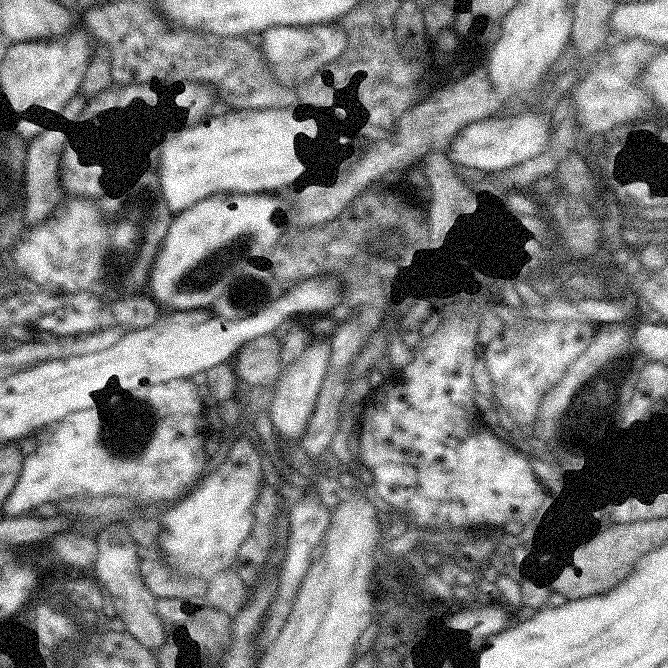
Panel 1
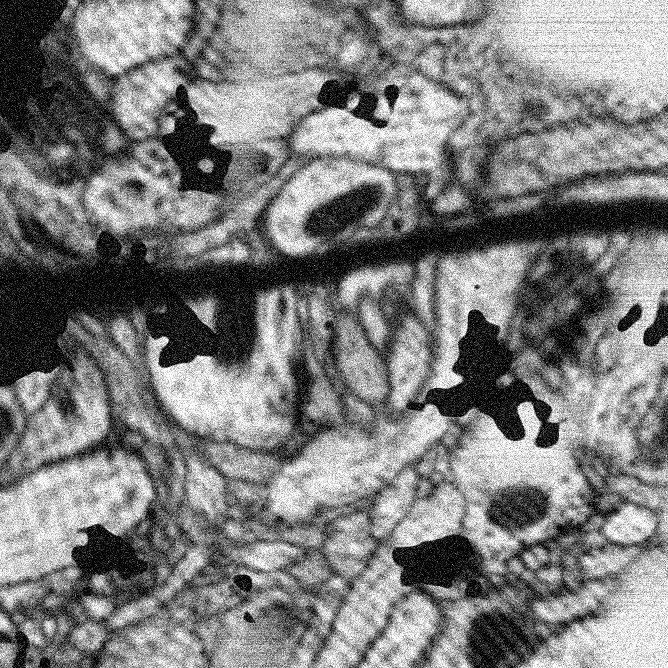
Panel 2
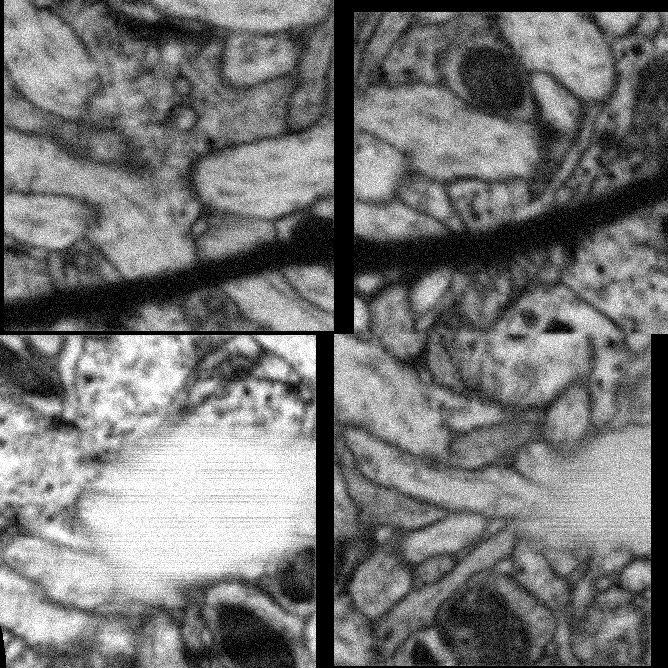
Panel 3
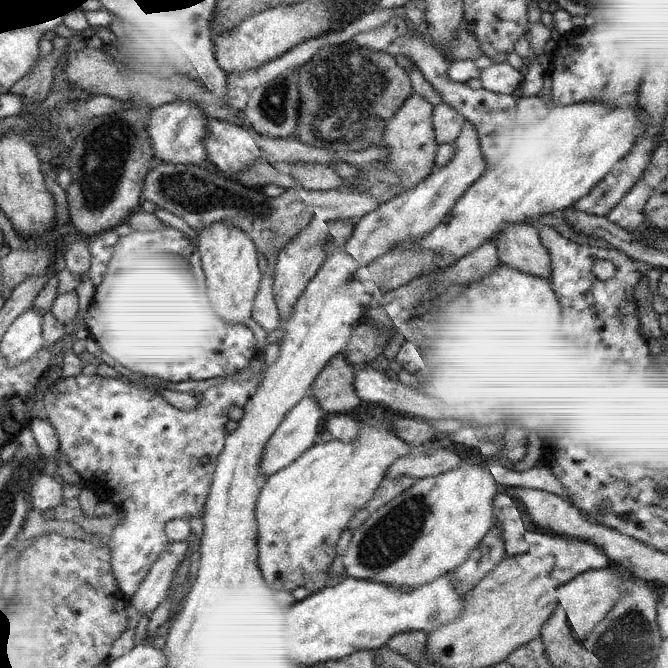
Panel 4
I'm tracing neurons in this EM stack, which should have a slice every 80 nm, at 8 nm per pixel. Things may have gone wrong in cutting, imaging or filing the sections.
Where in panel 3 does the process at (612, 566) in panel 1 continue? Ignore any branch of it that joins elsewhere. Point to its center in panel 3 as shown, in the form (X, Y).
(78, 579)

